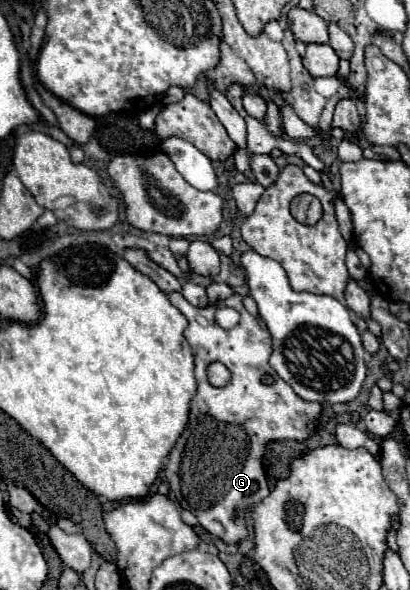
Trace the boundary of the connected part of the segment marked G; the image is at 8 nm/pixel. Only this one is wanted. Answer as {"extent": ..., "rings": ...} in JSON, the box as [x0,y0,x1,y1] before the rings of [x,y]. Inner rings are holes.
{"extent":[165,293,321,543],"rings":[[[169,293],[169,301],[187,317],[189,325],[183,331],[187,343],[193,349],[195,355],[195,377],[197,377],[197,395],[191,401],[191,413],[189,413],[189,425],[179,437],[177,445],[173,447],[171,455],[167,457],[165,463],[165,477],[169,481],[171,491],[175,493],[177,501],[181,503],[183,509],[191,511],[197,519],[199,525],[203,525],[209,533],[221,537],[225,543],[239,543],[241,539],[247,537],[247,527],[243,523],[243,511],[249,509],[253,503],[259,503],[267,493],[267,477],[263,471],[263,455],[265,455],[265,445],[267,441],[273,439],[297,439],[303,441],[307,439],[317,425],[317,417],[321,415],[321,405],[313,401],[305,401],[297,397],[297,393],[287,385],[269,365],[269,355],[271,355],[271,339],[267,329],[263,329],[251,313],[243,307],[241,295],[231,295],[229,299],[217,303],[217,305],[207,305],[203,309],[193,307],[181,293]],[[217,307],[235,307],[241,313],[241,323],[233,329],[223,329],[215,321],[215,311]],[[211,361],[221,361],[229,371],[231,371],[231,383],[223,389],[211,387],[207,381],[207,365]]]}

